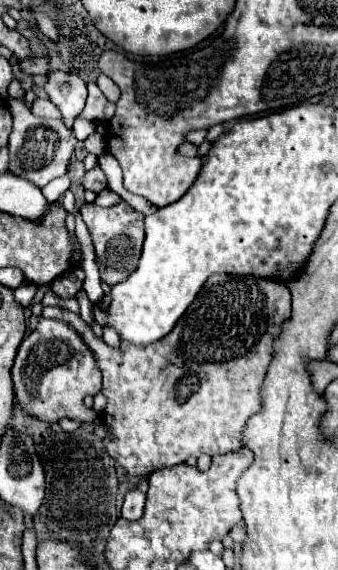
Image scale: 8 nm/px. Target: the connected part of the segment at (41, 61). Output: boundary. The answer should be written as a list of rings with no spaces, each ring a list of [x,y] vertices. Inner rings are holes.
[[[43,55],[43,57],[33,57],[33,59],[27,59],[25,63],[19,63],[21,69],[25,73],[31,73],[31,75],[47,75],[49,71],[49,55]]]

